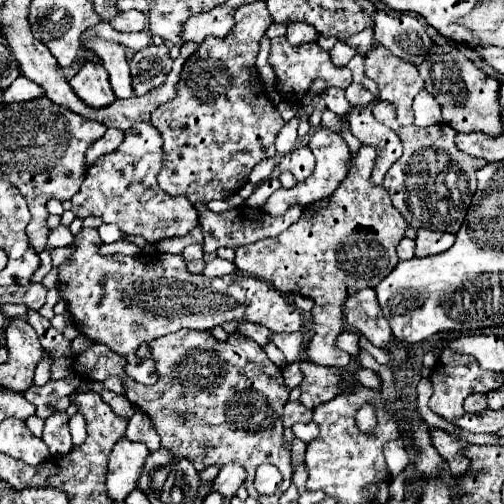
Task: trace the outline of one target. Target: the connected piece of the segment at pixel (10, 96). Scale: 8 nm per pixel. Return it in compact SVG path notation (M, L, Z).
M19 75L19 77L11 83L11 87L7 87L3 101L9 105L9 103L15 103L15 101L39 99L39 97L43 97L43 95L45 95L45 93L43 93L43 89L41 89L37 83L33 83L33 81L29 81L27 77Z

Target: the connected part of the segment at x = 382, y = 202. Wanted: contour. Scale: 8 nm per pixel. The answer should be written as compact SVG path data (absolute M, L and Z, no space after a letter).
M361 147L351 173L331 199L307 205L301 219L281 235L235 249L235 265L243 273L271 283L281 293L299 293L315 301L311 309L315 335L305 353L317 365L339 369L349 365L351 357L335 345L343 327L341 303L361 287L377 287L399 263L395 247L403 239L407 223L395 211L385 187L369 183L375 157L373 147Z

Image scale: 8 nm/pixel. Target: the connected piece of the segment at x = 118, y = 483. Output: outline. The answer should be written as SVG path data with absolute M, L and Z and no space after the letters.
M121 439L111 457L107 469L107 495L113 503L125 501L125 497L137 487L139 471L143 471L143 459L149 455L143 443Z

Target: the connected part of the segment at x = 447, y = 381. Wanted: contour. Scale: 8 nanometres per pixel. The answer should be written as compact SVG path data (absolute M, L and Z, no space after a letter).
M445 341L437 343L435 347L441 347L443 353L439 357L439 363L432 369L430 381L433 386L433 395L429 399L429 407L433 413L443 417L449 423L457 423L457 419L463 417L463 401L471 393L489 393L493 389L499 389L503 385L503 379L495 371L485 371L477 365L475 357L471 355L459 355L453 353L449 347L445 347Z

